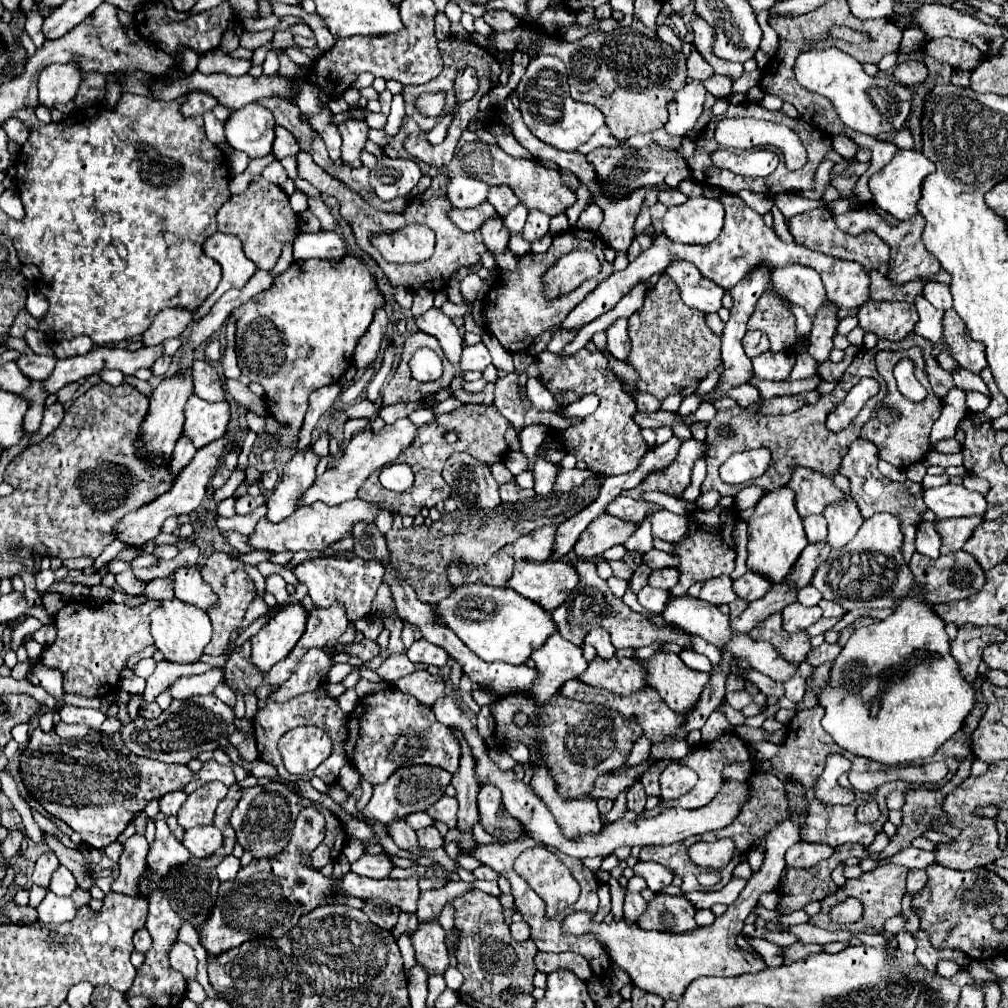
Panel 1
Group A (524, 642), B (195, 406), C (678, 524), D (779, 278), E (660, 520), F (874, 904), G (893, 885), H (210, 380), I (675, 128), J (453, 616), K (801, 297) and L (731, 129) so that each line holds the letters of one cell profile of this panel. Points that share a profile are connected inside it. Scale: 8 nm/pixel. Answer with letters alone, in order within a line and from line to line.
A J
B
C E
D K
F G
H
I
L

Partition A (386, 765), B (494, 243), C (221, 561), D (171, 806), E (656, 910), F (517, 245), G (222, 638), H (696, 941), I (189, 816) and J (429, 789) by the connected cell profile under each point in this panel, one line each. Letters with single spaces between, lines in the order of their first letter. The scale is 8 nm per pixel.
A
B
C G
D
E
F
H
I
J

